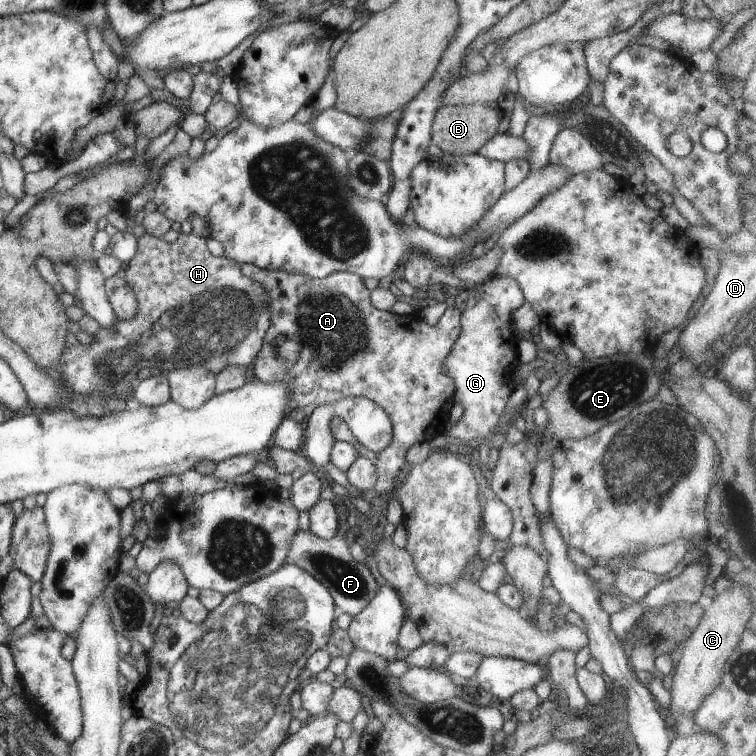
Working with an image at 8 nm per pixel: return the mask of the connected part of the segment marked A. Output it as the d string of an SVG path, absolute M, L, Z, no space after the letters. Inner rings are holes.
M249 263L241 264L240 271L243 276L259 283L268 299L269 326L263 335L263 344L252 360L255 380L264 383L283 381L288 384L291 399L284 410L287 416L295 407L303 408L306 404L314 404L316 407L343 397L363 397L378 404L387 413L392 426L392 437L383 450L365 450L348 433L345 422L337 416L330 421L330 431L336 441L352 444L358 456L370 460L377 469L378 477L371 495L392 494L401 478L400 468L406 463L404 454L407 448L417 442L428 442L446 430L449 409L455 402L455 387L451 377L440 368L460 333L460 312L455 306L447 307L438 319L427 324L416 316L403 316L376 309L371 304L370 290L363 285L363 279L347 271L332 272L323 278L311 278L299 273L258 269ZM277 335L296 336L299 339L302 350L295 362L277 364L272 345L272 340Z

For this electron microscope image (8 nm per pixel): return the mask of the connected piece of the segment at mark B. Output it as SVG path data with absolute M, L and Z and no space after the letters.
M481 103L468 105L441 105L434 114L430 144L435 144L445 155L460 157L477 153L478 150L497 132L501 113Z

